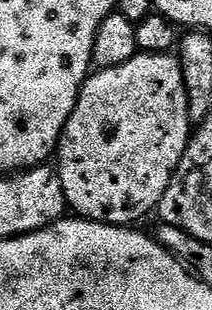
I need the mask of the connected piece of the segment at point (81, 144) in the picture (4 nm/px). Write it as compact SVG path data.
M138 53L131 61L127 61L118 67L94 70L89 78L85 80L84 86L81 87L81 96L77 98L75 109L63 129L61 142L58 143L55 152L55 170L63 185L63 193L65 194L65 202L68 210L72 212L74 216L82 219L90 219L91 221L99 221L100 223L110 223L116 227L140 224L137 222L139 222L144 215L150 214L152 216L154 212L156 212L159 201L163 197L163 193L167 193L167 185L171 181L171 177L175 173L179 161L183 157L186 145L189 144L190 134L191 124L188 117L188 97L184 87L181 60L176 54L147 55Z

